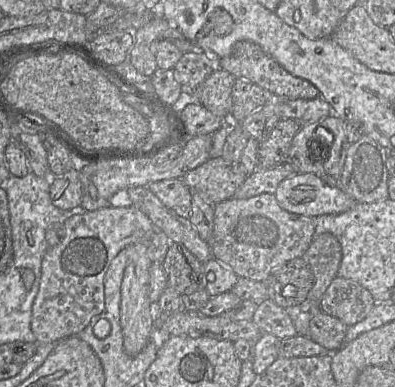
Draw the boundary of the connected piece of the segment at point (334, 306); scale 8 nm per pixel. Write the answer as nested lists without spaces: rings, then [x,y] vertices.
[[[336,277],[320,300],[320,309],[348,327],[362,321],[376,305],[371,293],[358,282]]]

